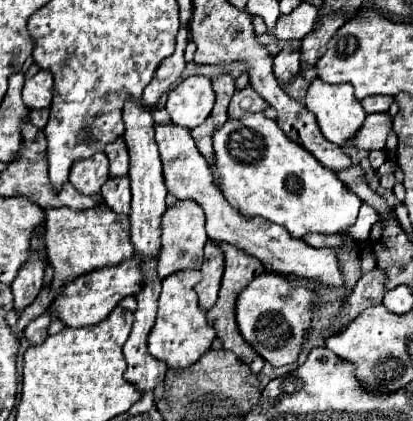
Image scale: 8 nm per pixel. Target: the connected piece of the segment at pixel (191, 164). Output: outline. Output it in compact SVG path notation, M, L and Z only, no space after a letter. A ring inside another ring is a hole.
M157 124L155 126L155 142L161 152L161 162L163 162L163 176L165 176L165 186L175 198L179 200L193 200L197 202L203 212L205 212L205 228L207 236L213 240L225 240L231 244L237 244L237 248L245 250L247 254L259 258L267 270L271 272L281 272L281 274L295 274L301 278L311 278L321 284L331 284L339 286L343 284L335 252L329 248L311 248L303 240L295 240L283 226L271 224L267 220L247 220L245 216L239 216L231 204L223 198L223 194L215 188L211 180L211 172L207 162L203 160L201 152L197 150L191 132L187 128L179 128L175 124Z

